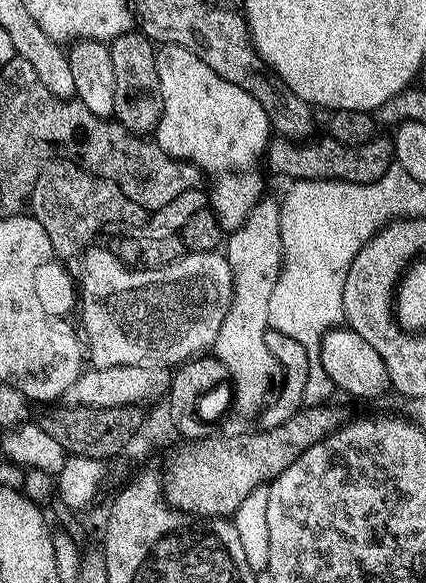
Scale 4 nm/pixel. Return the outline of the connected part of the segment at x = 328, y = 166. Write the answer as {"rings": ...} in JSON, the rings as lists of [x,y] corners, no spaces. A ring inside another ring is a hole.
{"rings":[[[327,135],[322,139],[312,139],[307,143],[295,143],[288,138],[275,138],[269,142],[265,153],[265,166],[291,180],[344,181],[350,183],[374,183],[393,168],[395,153],[389,136],[377,135],[370,143],[351,147]]]}

